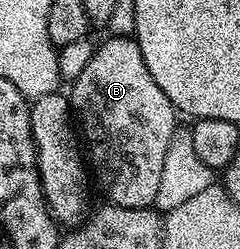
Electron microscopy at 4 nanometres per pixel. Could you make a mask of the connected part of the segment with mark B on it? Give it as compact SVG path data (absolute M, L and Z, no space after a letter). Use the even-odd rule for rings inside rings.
M110 36L107 39L107 42L97 43L88 67L88 76L69 83L70 108L80 127L93 177L95 174L99 184L102 185L102 194L106 197L103 199L115 206L150 208L154 206L156 191L160 189L164 156L168 153L168 144L176 129L174 123L176 111L168 96L160 92L160 84L152 80L152 72L148 72L148 64L144 64L144 56L137 41L130 36Z

